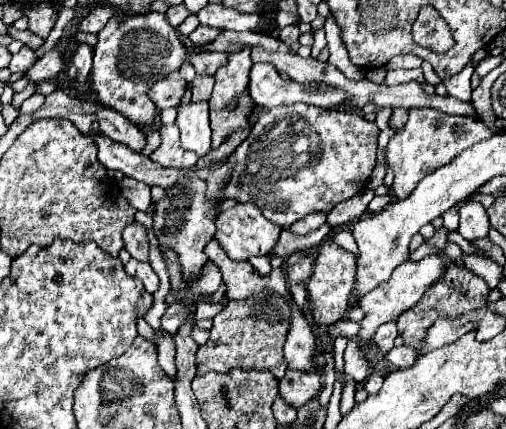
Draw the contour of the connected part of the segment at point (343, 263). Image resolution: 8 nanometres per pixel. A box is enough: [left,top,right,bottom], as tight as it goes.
[307,238,355,326]

